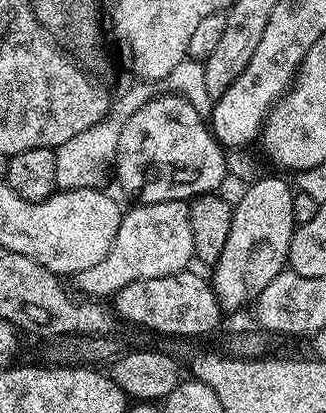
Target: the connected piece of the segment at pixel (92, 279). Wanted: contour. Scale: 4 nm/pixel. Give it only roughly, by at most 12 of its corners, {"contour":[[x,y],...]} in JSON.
{"contour":[[187,200],[134,205],[108,255],[77,274],[102,301],[185,271]]}

